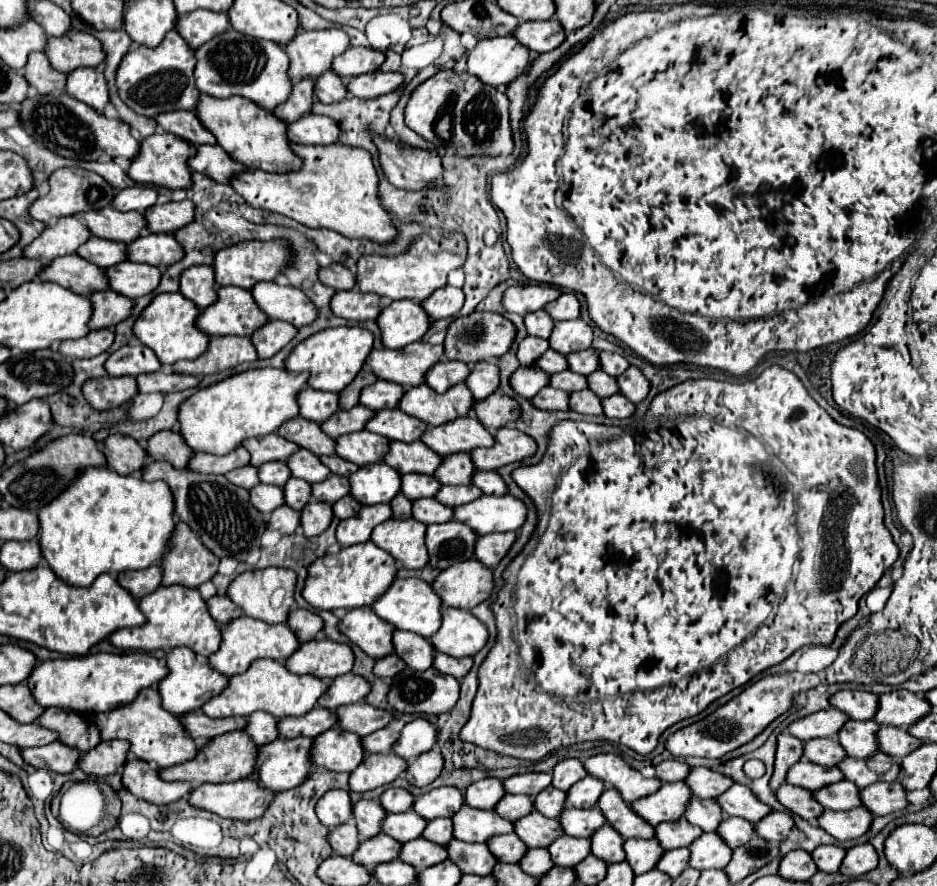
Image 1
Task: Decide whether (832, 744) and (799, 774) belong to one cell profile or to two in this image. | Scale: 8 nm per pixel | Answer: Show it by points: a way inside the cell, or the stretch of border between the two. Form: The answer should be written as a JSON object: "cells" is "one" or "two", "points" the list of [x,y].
{"cells":"two","points":[[804,758],[808,761],[811,761],[812,763],[815,763],[816,765],[822,765],[822,767],[834,768],[838,766]]}

